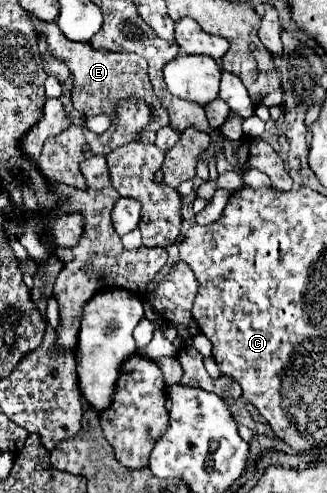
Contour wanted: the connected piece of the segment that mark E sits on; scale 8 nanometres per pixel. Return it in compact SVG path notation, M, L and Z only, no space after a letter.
M31 17L37 33L47 37L49 49L55 53L57 59L61 59L73 79L75 79L75 89L73 89L73 107L83 113L83 115L113 115L113 107L117 101L127 99L127 97L143 97L145 101L157 103L157 95L153 93L153 87L147 77L147 61L135 53L111 53L111 51L97 51L89 43L75 43L69 41L61 29L55 23L43 23L37 17Z

